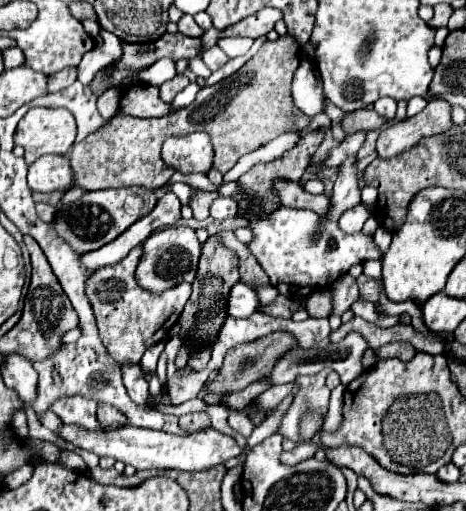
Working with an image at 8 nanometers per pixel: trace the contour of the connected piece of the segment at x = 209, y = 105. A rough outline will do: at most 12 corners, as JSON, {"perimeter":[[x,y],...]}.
{"perimeter":[[283,35],[161,119],[117,113],[71,147],[77,187],[159,189],[163,141],[209,133],[227,173],[309,117]]}

